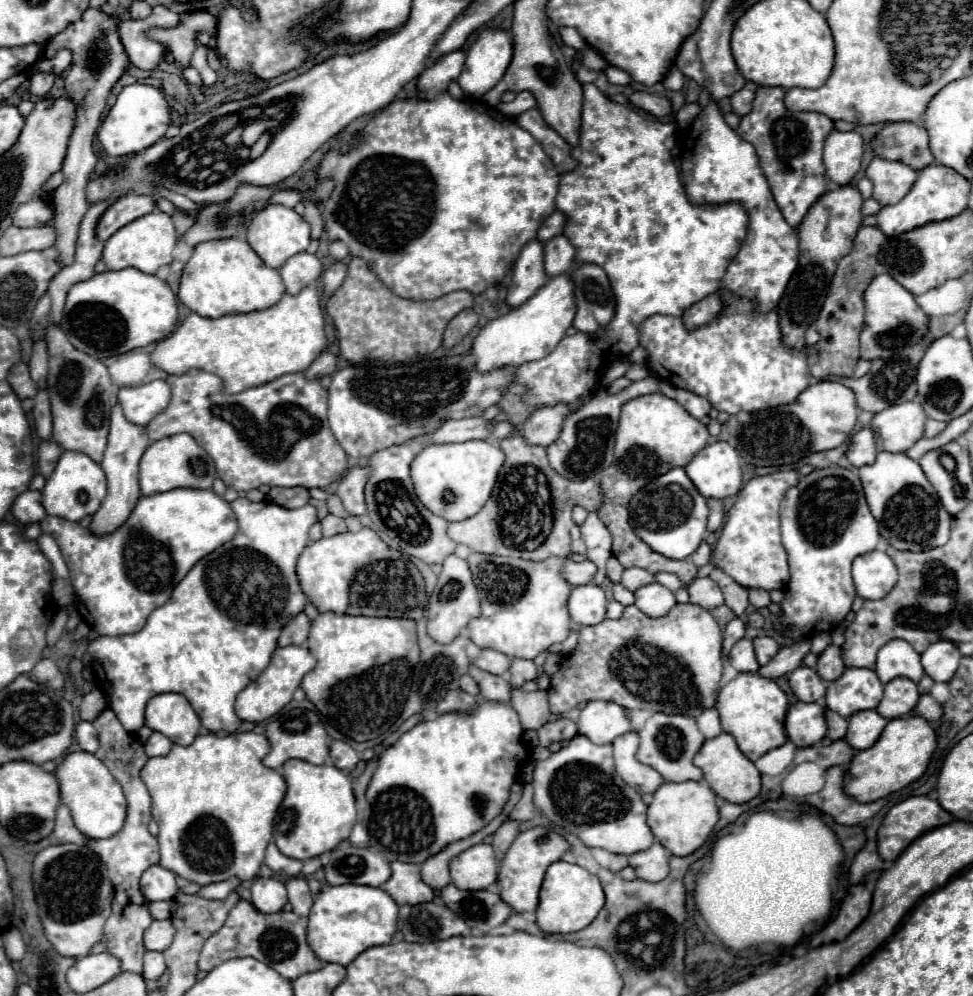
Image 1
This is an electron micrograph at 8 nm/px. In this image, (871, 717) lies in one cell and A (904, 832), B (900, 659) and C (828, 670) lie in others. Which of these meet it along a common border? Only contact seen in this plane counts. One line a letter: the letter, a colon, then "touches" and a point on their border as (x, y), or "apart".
A: apart
B: apart
C: apart

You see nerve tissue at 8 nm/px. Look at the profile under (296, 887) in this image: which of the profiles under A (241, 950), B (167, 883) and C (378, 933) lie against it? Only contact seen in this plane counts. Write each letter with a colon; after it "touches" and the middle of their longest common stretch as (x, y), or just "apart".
A: touches (296, 914)
B: apart
C: touches (310, 908)

